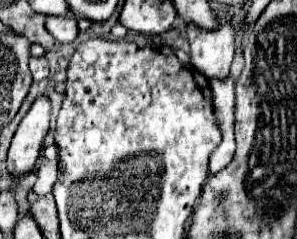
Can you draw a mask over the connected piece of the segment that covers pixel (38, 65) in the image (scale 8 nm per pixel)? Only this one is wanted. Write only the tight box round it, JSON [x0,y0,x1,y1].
[29,57,49,81]

